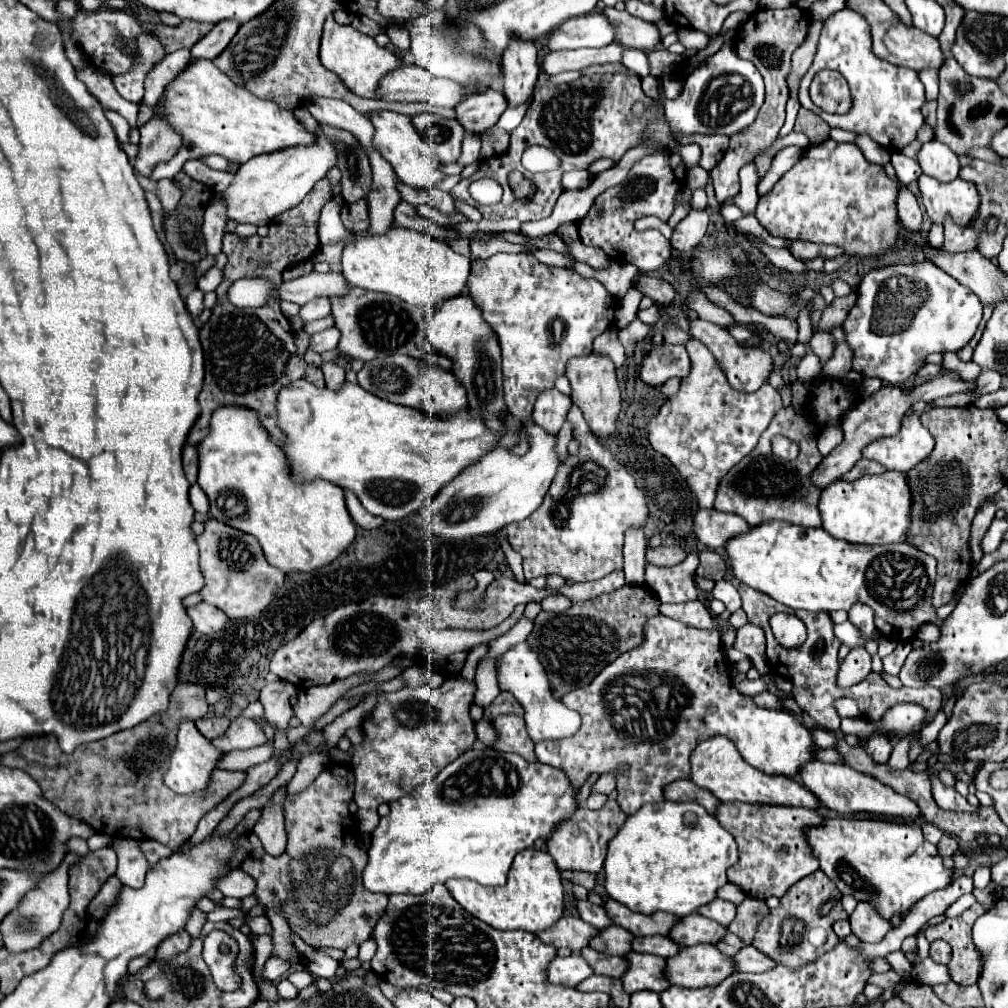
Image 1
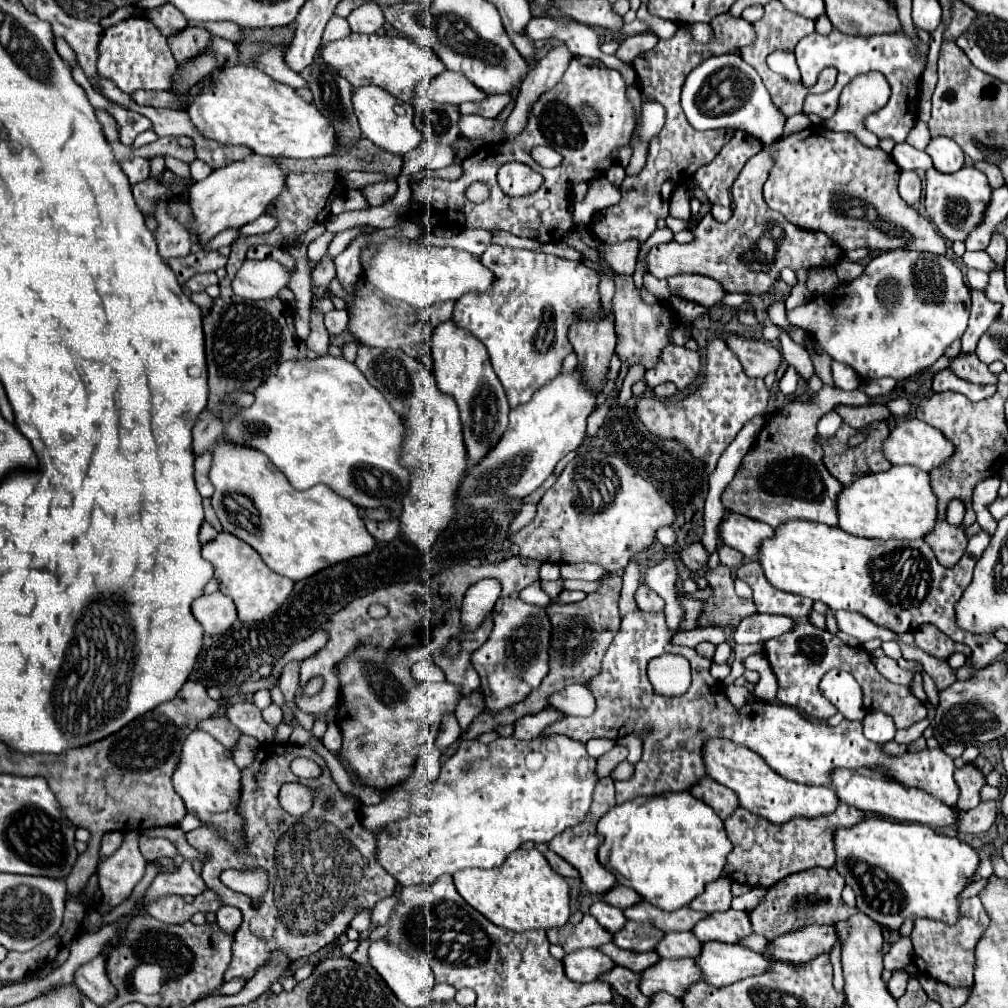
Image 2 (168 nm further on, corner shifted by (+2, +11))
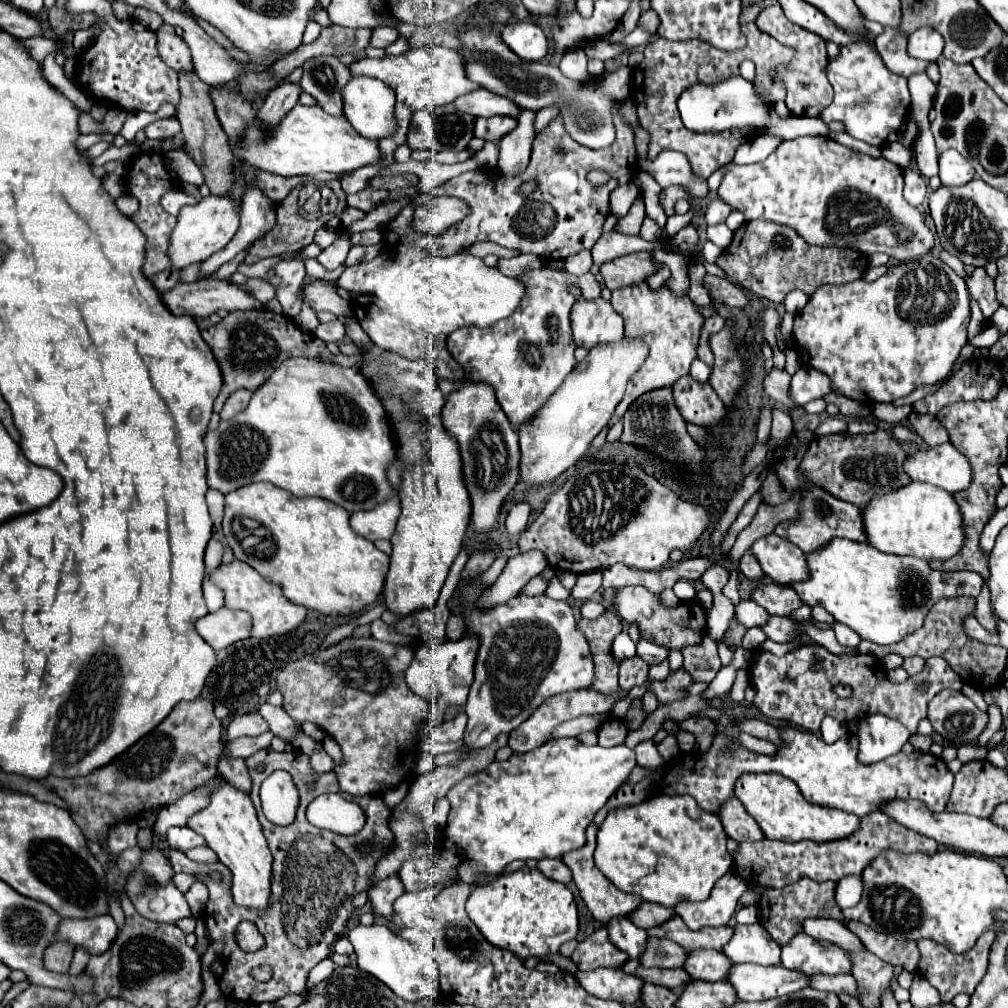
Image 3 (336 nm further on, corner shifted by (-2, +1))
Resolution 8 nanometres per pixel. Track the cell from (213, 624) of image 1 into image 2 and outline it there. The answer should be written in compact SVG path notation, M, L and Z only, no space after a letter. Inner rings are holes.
M222 592L200 596L192 604L192 614L202 624L206 634L226 632L234 624L234 620L238 618L232 598L228 598Z

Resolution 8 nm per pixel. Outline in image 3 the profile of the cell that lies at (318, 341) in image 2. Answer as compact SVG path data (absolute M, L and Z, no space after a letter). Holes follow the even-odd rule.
M314 278L304 288L304 302L314 312L332 312L336 316L349 316L352 309L348 300L344 300L338 292L338 286L330 280Z

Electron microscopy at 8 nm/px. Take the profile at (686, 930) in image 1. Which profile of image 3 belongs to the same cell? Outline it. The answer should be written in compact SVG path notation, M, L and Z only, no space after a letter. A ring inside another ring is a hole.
M734 924L734 934L730 942L722 948L722 952L736 964L780 964L780 946L760 924Z

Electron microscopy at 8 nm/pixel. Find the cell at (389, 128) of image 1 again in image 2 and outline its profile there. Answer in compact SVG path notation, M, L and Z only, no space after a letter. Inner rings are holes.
M364 86L364 88L352 90L352 106L354 106L354 114L360 122L362 136L372 140L376 146L380 146L392 154L406 154L420 144L422 136L412 124L412 116L414 116L412 104L396 100L390 92L384 92L382 88Z

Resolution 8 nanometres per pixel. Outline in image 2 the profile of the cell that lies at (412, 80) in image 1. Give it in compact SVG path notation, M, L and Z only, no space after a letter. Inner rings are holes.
M444 72L438 78L434 78L428 88L420 86L416 96L428 96L434 102L446 102L460 106L462 102L476 102L484 100L484 92L476 88L464 74L460 72Z

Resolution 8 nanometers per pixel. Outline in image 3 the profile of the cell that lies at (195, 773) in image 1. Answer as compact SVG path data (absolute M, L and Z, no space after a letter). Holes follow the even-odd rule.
M220 780L210 792L208 806L194 812L188 818L186 826L204 836L206 844L216 852L218 860L232 870L232 896L236 904L246 908L264 908L270 894L272 854L268 850L250 796L238 790L234 784Z

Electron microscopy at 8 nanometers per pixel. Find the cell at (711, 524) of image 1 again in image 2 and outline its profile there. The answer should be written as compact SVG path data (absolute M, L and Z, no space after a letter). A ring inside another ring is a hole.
M732 512L728 520L720 522L720 534L726 546L732 546L740 550L746 558L756 560L760 552L760 544L774 536L774 528L764 522L750 520L746 516Z

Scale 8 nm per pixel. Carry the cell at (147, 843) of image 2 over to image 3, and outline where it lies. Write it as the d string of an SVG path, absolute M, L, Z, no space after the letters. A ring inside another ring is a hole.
M270 748L260 750L246 758L246 766L252 776L252 802L258 810L258 820L262 824L266 842L270 846L270 852L274 856L272 864L272 892L268 906L264 910L250 910L244 906L238 906L232 902L232 872L222 866L222 862L214 864L198 864L190 860L182 850L168 850L168 860L172 864L174 872L194 872L202 874L208 870L222 872L220 882L208 882L210 900L204 912L204 922L210 930L212 940L226 940L224 946L224 974L220 976L220 988L226 998L238 1000L244 1004L258 1004L266 1000L278 1000L292 992L302 992L306 986L308 972L328 958L332 942L344 932L346 922L350 920L354 912L354 896L360 892L368 892L370 884L374 880L376 864L394 844L394 834L386 826L386 820L390 816L390 808L382 804L382 798L360 798L358 806L366 814L364 828L354 836L342 836L334 834L330 830L322 830L312 826L306 820L306 806L324 792L336 792L342 794L336 774L316 774L310 766L310 758L302 754L300 750L294 752L274 752ZM262 766L264 770L258 772L256 768ZM274 770L286 770L292 774L292 780L296 788L300 790L300 806L296 812L296 820L290 826L274 826L264 814L260 806L260 784L266 776L270 776ZM314 780L316 788L312 792L306 790L306 782ZM242 920L250 920L258 932L264 936L266 944L256 952L244 952L236 944L236 928ZM256 966L270 966L272 978L268 982L258 982L250 972Z

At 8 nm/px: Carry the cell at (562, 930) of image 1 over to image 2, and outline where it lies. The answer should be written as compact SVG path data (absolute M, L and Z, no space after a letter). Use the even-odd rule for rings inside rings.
M584 916L584 920L576 926L562 926L548 932L548 940L564 948L566 954L582 950L582 948L600 948L602 944L612 942L612 934L604 930L594 916Z

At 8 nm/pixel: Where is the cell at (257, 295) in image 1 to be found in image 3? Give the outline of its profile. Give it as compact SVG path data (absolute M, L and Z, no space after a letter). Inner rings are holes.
M198 280L192 284L178 284L170 292L164 292L162 298L174 314L190 314L194 318L208 318L220 308L228 312L264 308L264 304L244 286L228 280Z

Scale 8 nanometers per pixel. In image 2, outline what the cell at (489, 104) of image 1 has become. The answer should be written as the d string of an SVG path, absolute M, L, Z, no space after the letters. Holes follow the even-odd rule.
M498 94L498 96L486 96L482 102L464 102L460 104L462 114L478 114L484 118L496 118L508 104L512 96L510 94Z

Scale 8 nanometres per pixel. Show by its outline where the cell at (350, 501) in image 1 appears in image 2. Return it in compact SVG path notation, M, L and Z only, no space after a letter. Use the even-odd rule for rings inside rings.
M360 510L360 514L362 514L364 522L366 522L368 532L370 532L376 540L380 540L380 542L390 542L392 538L396 538L396 534L398 534L398 520L396 520L396 518L394 518L394 520L386 520L386 522L372 522L372 520L368 520L368 518L364 516L364 510Z

